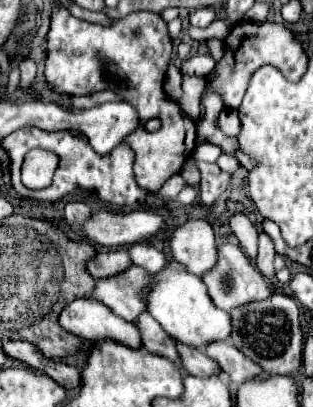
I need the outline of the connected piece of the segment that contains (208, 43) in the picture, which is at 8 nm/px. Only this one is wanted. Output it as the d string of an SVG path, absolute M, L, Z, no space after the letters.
M211 38L211 40L205 40L205 48L207 48L207 54L219 62L221 56L223 56L223 42L217 40L217 38Z

